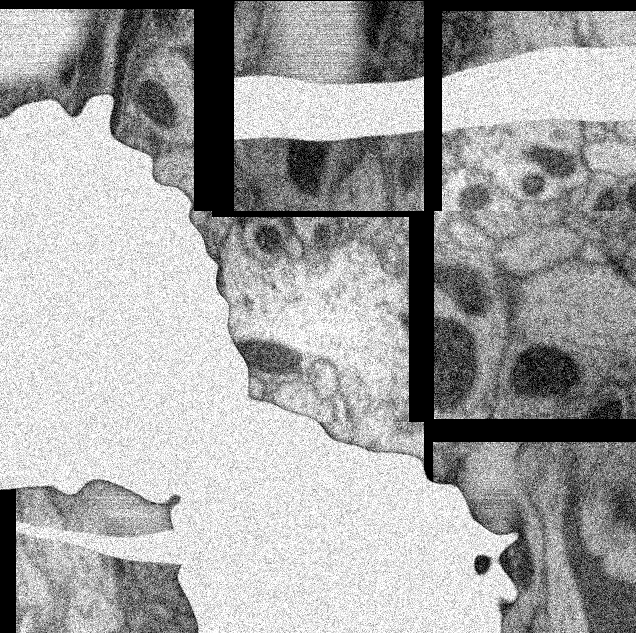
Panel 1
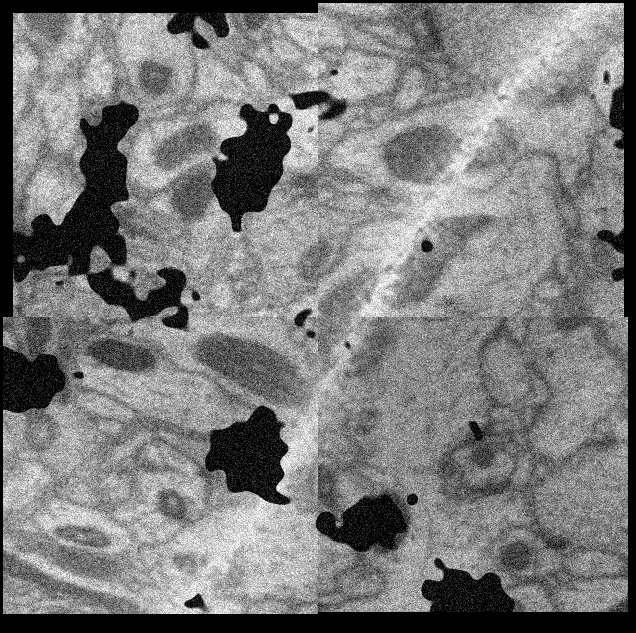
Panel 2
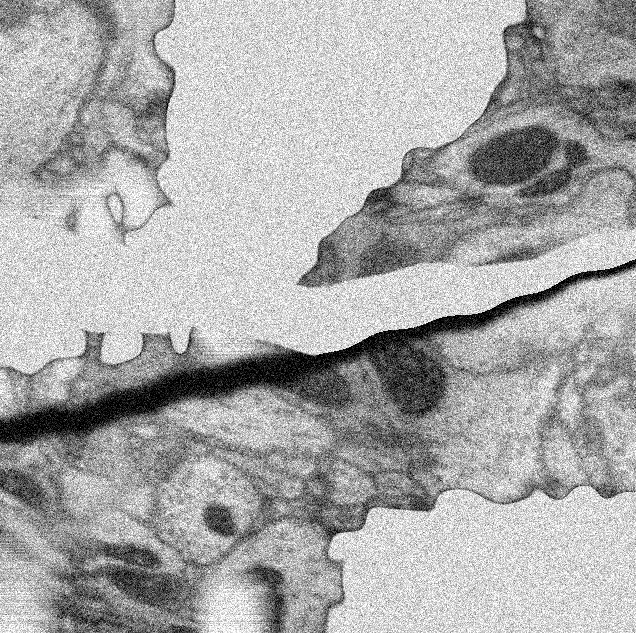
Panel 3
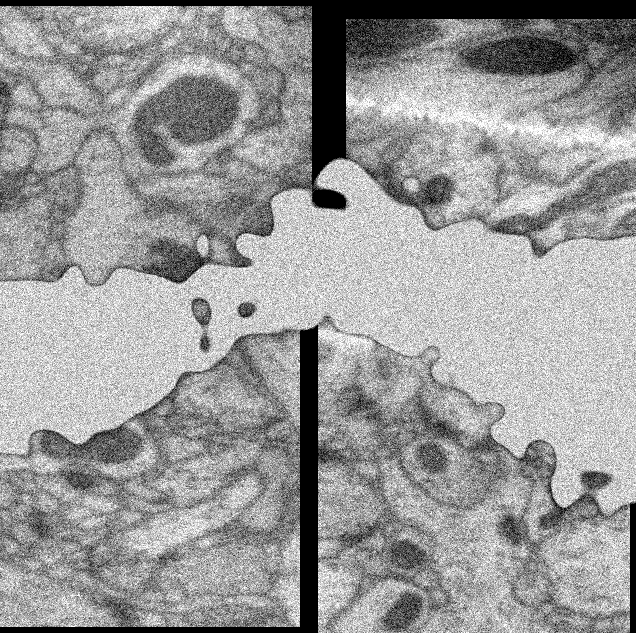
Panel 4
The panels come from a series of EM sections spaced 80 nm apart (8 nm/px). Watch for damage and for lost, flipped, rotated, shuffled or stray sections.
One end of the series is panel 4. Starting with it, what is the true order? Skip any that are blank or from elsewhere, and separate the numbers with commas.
4, 3, 2, 1

